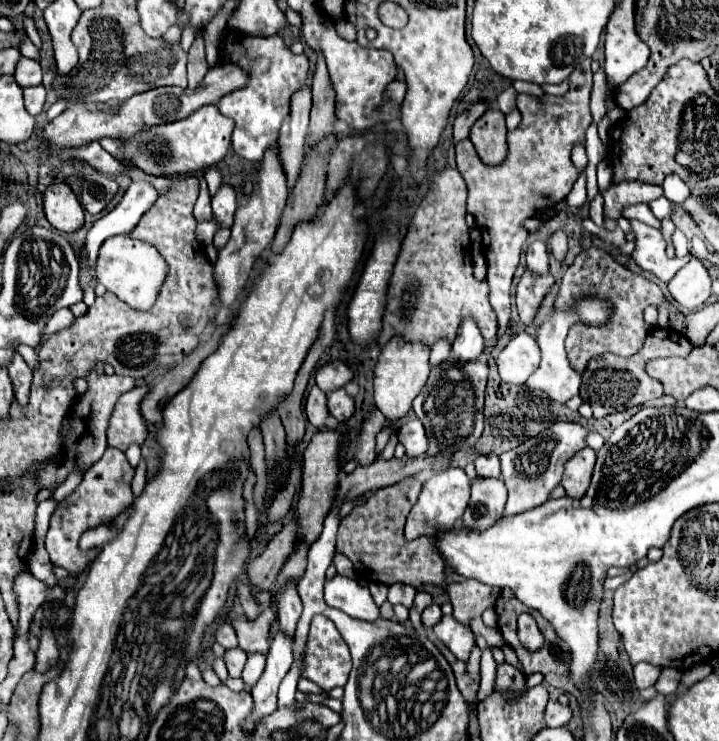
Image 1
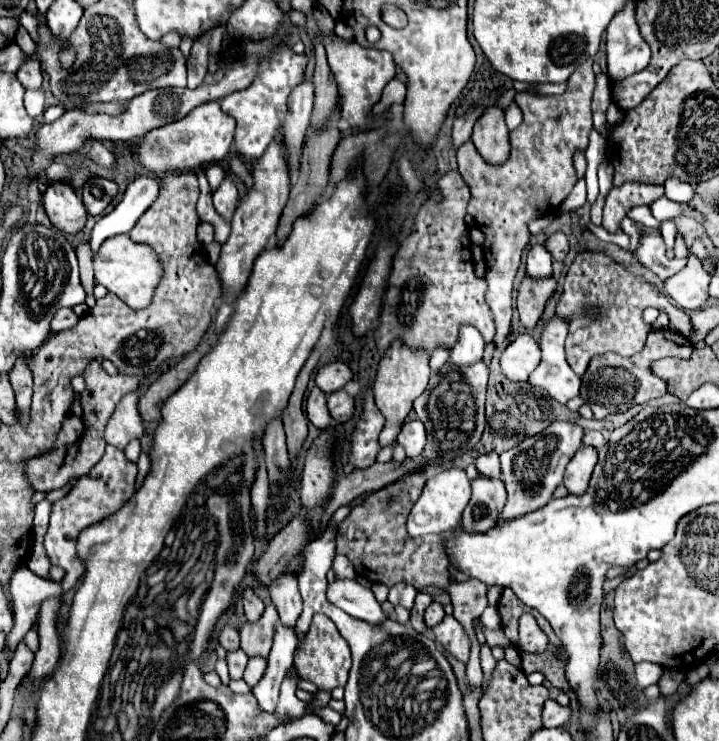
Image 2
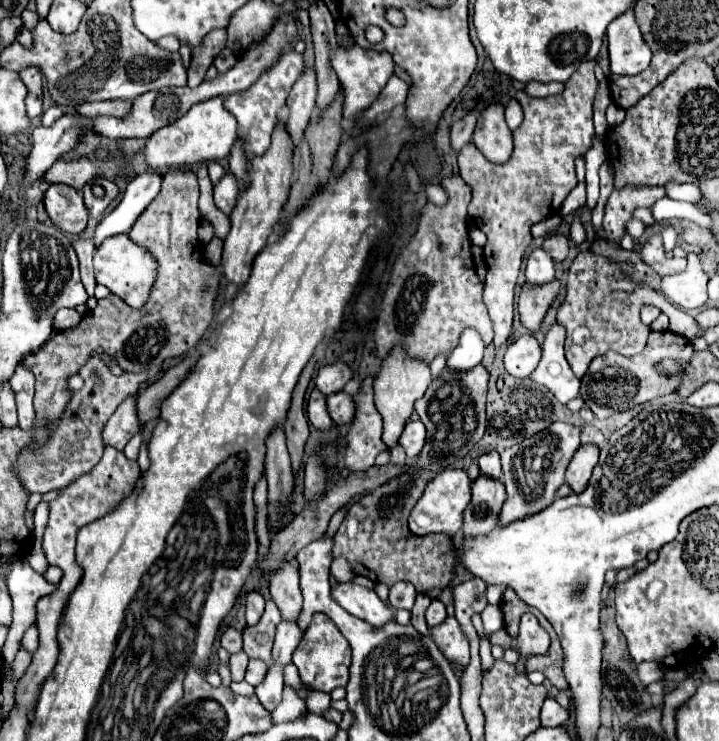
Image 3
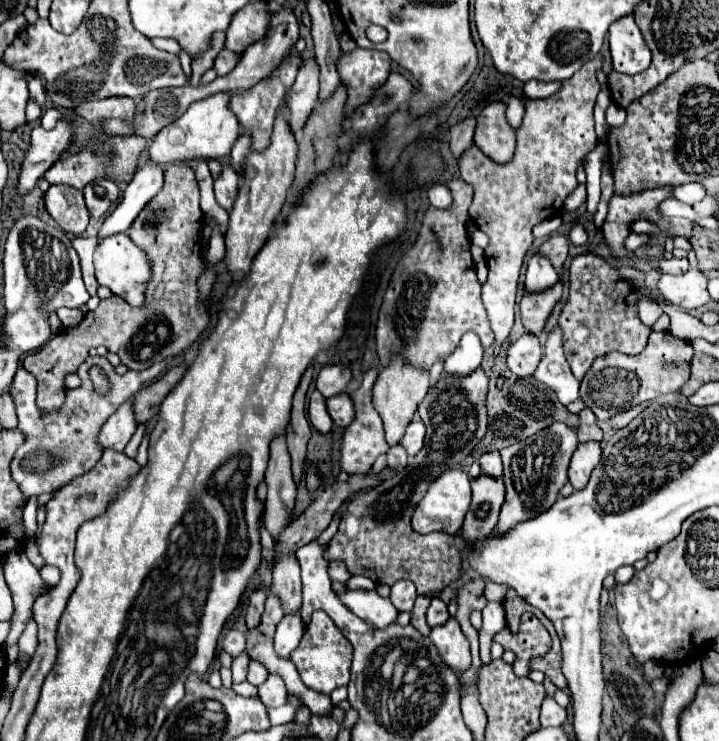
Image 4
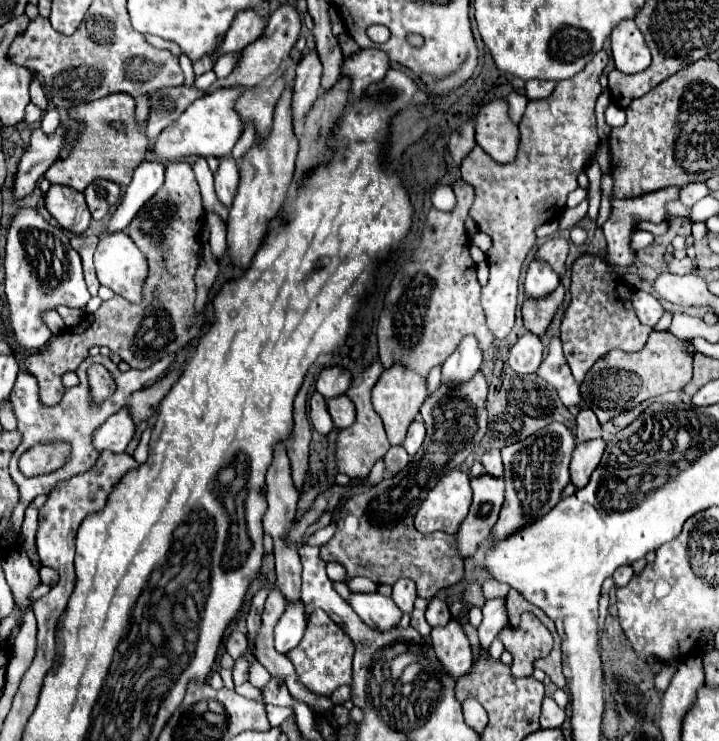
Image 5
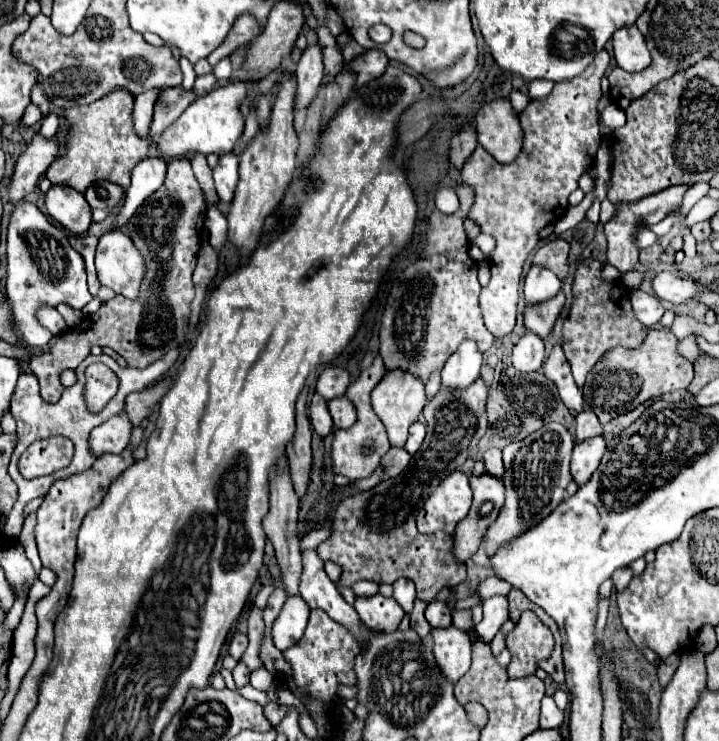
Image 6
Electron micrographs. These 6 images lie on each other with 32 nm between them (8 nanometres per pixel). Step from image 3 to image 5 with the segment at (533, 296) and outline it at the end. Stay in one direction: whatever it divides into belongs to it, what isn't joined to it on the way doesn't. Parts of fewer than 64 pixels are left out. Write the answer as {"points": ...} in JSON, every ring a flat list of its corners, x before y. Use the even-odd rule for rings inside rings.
{"points":[[562,286,552,296,548,296,548,300,526,300,522,306,524,326,536,336,544,336,562,302,564,302]]}

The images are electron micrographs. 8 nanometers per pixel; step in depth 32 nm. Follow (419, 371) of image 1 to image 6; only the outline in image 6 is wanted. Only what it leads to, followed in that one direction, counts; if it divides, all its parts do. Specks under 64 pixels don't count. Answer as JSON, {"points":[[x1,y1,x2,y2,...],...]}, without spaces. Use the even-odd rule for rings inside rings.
{"points":[[388,372,384,380,372,390,372,408,386,426,390,444,396,448,404,448,408,440,408,428,418,420,426,406,426,394,424,394,424,384,416,380,416,376,408,376,408,372]]}

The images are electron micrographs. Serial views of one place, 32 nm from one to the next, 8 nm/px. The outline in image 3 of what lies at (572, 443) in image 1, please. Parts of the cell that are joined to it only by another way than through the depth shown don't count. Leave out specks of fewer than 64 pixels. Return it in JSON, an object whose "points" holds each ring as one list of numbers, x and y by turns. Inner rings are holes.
{"points":[[554,422,550,424,544,432,538,432,536,436,530,436,528,440,522,440,520,444,506,448,500,458,502,458,502,482,506,486,506,502,500,512,500,528,506,528,508,524,516,520,524,520,544,508,548,508,554,498,558,488,564,484,564,472,568,468,570,458,580,446,580,428,570,426,564,422]]}

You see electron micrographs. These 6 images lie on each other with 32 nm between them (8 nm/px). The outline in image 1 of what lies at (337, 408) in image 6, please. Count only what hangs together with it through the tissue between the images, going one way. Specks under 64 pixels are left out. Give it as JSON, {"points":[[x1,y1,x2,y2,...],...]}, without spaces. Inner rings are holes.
{"points":[[344,388,328,394,328,410,338,422,346,422,354,414,354,400]]}

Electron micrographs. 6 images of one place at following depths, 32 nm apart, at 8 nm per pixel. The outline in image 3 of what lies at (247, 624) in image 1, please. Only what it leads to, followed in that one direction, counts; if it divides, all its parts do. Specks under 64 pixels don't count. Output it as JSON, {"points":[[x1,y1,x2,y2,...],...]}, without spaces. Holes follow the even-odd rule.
{"points":[[270,598,266,602,266,610,260,622,244,630,244,652,248,654,248,658,258,658,266,662,268,668,276,664,276,660,272,658,272,642,274,642,276,624,280,624,280,620,282,620,280,610,276,608,276,602]]}

